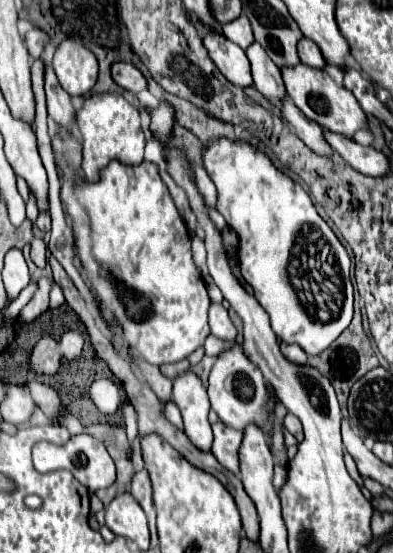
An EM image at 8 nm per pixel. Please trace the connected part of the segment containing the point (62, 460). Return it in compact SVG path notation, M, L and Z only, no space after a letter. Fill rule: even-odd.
M71 436L71 440L65 446L51 446L49 452L43 452L41 444L35 444L33 448L33 464L39 472L49 472L49 470L59 470L67 468L83 486L89 488L89 492L95 492L99 488L109 488L115 482L115 462L105 450L103 442L93 438L93 436Z

